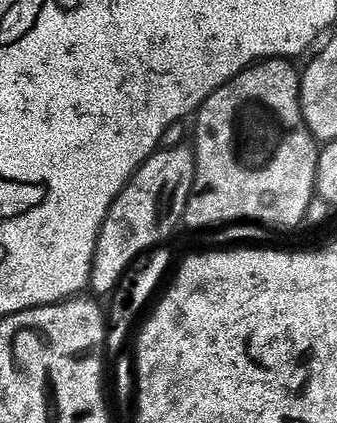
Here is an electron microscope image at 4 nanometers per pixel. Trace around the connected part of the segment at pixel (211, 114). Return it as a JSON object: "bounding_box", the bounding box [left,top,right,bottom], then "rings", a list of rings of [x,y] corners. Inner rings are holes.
{"bounding_box":[184,59,321,231],"rings":[[[285,59],[262,60],[217,88],[199,108],[195,125],[193,121],[195,184],[185,205],[184,228],[203,231],[206,227],[222,228],[244,221],[295,227],[306,220],[309,205],[317,195],[315,174],[321,147],[303,119],[303,103],[299,99],[301,75],[298,70],[295,72],[293,64]]]}

